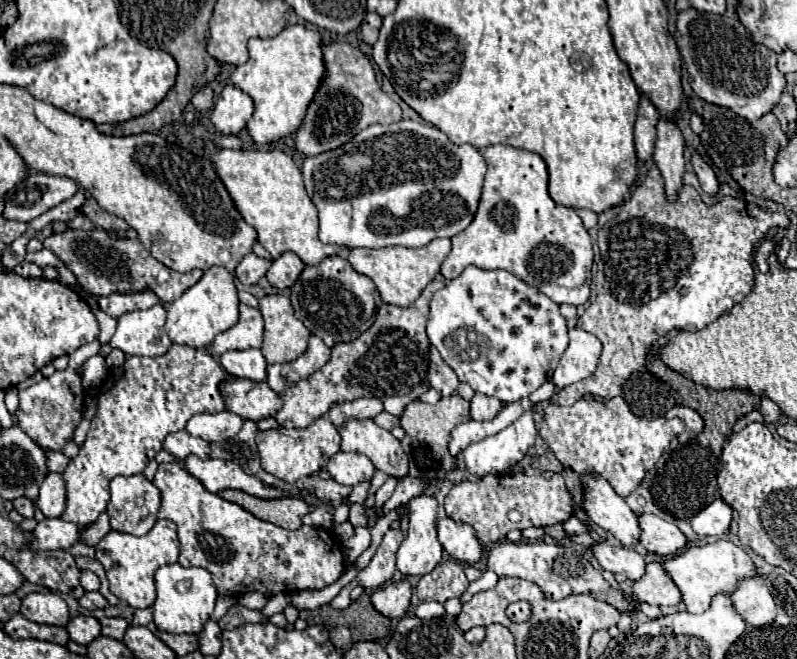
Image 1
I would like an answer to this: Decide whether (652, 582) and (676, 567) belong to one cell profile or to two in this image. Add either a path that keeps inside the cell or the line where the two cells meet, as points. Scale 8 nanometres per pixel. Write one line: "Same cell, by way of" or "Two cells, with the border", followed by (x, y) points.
Two cells, with the border (662, 561), (663, 567), (666, 569), (667, 575), (671, 576), (671, 579), (676, 583), (676, 586), (678, 586), (679, 591), (682, 593), (683, 602)

